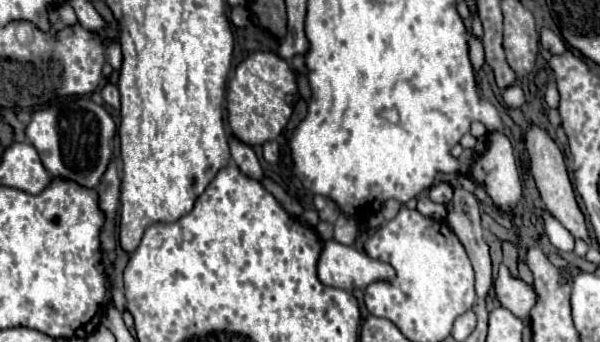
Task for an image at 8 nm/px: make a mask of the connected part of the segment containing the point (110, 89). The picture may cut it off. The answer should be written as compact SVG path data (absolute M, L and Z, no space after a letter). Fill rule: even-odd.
M108 81L108 83L102 87L102 99L104 99L110 107L120 109L120 93L118 93L118 87L116 87L114 83Z

